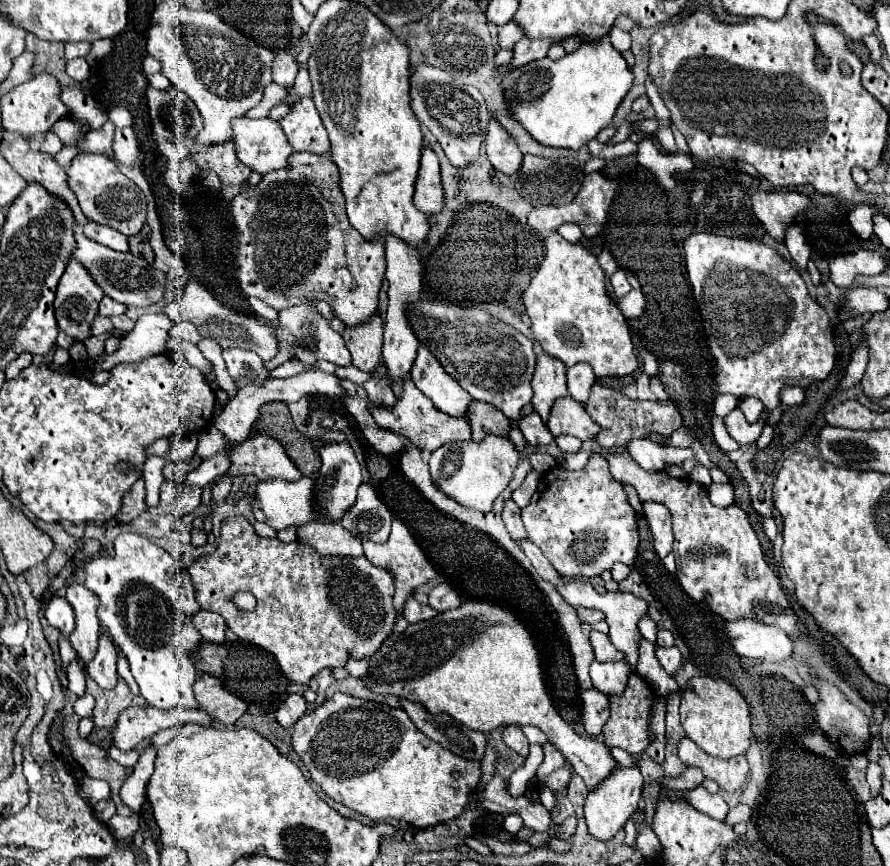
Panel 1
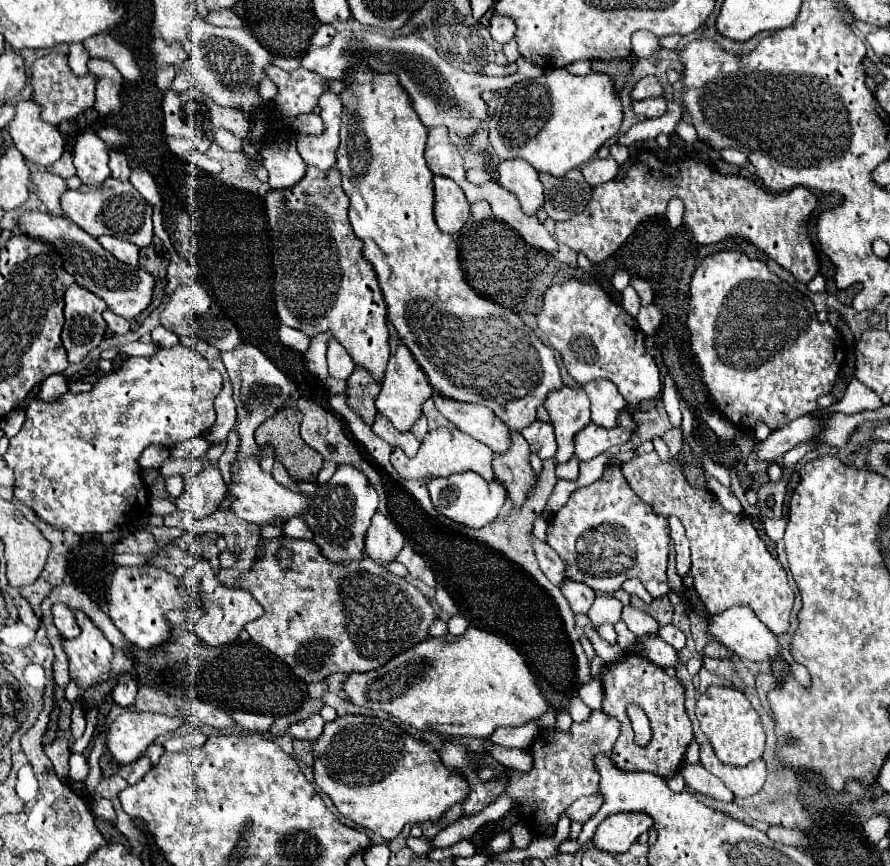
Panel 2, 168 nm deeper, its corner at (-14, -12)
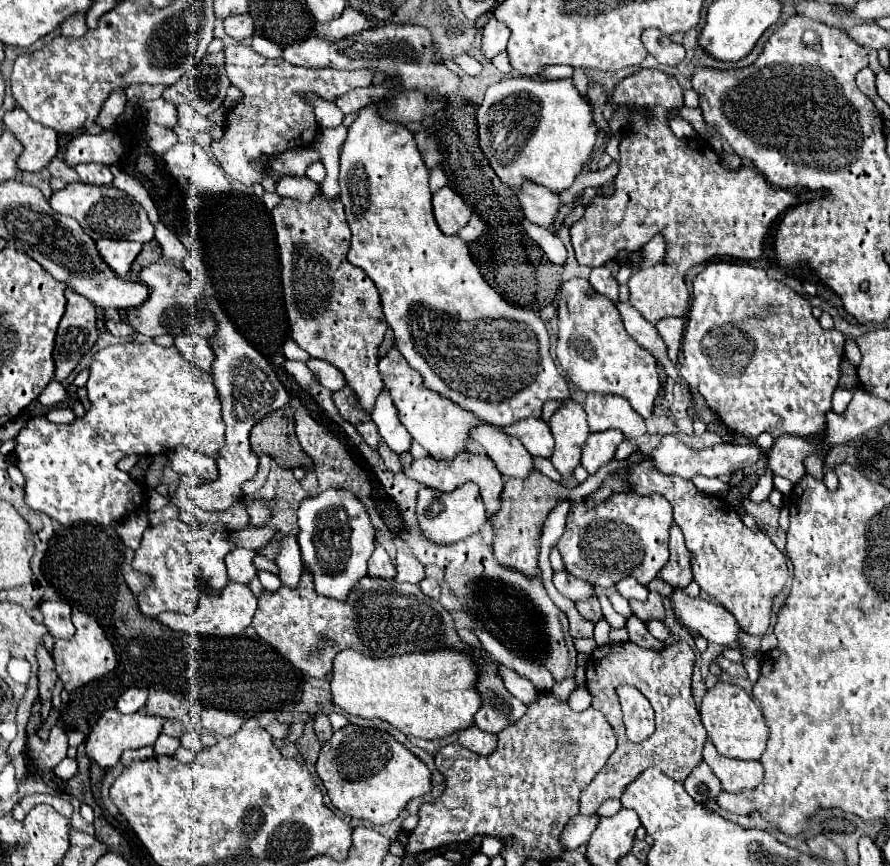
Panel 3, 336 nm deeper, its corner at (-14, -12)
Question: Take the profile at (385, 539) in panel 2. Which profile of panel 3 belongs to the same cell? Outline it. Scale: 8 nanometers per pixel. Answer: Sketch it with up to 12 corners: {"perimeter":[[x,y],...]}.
{"perimeter":[[380,542],[368,560],[368,574],[394,578],[396,568]]}

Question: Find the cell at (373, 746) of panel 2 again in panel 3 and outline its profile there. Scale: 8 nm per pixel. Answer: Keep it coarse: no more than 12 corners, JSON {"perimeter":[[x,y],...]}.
{"perimeter":[[334,730],[316,772],[342,814],[374,826],[432,792],[392,734]]}

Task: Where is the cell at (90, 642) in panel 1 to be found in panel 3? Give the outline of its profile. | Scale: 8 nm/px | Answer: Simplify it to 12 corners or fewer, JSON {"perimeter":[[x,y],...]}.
{"perimeter":[[76,612],[74,638],[52,658],[68,692],[106,676],[118,662],[94,618]]}

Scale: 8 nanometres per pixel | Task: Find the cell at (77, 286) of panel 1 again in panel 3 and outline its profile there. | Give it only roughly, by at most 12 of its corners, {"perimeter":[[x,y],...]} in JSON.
{"perimeter":[[66,288],[54,380],[96,344],[96,308]]}

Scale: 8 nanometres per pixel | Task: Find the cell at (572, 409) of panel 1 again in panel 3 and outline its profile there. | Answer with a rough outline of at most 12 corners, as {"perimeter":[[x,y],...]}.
{"perimeter":[[618,430],[592,432],[582,448],[582,466],[594,474],[614,458],[624,440]]}

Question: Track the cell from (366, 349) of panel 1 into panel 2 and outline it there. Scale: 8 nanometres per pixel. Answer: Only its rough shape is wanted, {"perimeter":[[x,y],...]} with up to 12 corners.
{"perimeter":[[362,368],[348,382],[346,396],[368,426],[376,418],[380,384]]}

